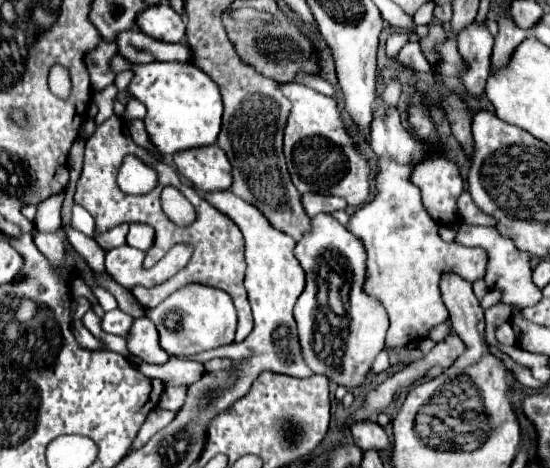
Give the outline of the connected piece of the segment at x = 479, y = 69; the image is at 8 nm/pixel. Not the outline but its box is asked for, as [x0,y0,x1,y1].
[458,22,494,96]

